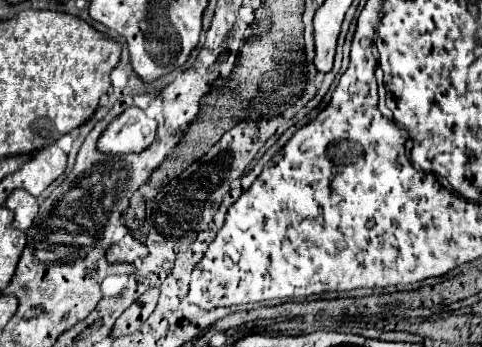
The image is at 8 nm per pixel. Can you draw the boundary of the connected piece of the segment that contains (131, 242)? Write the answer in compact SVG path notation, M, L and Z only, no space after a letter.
M127 233L121 241L113 243L109 249L107 249L107 261L135 261L137 257L145 257L149 251L147 247L137 241L131 233Z

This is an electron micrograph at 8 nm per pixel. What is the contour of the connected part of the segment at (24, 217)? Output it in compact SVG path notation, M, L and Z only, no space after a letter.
M15 189L7 201L5 201L5 207L11 209L15 213L15 219L13 219L13 225L21 231L29 229L37 211L39 211L39 201L37 197L29 195L25 189Z

